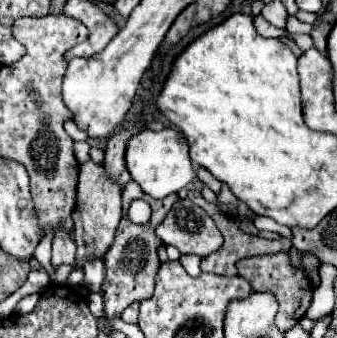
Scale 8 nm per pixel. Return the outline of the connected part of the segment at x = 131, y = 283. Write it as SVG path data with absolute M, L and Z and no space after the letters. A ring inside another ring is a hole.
M129 181L127 187L123 187L123 219L117 227L115 241L103 259L105 261L105 281L101 285L101 295L105 301L104 309L107 321L113 321L116 316L120 316L121 311L127 305L131 305L133 301L143 301L143 299L153 295L155 275L161 267L161 261L157 257L157 249L163 245L163 241L155 235L155 227L165 219L167 211L171 211L175 201L177 201L177 193L171 193L165 199L151 199L149 195L145 195L141 191L141 187L135 181ZM133 199L145 199L151 205L153 215L151 215L151 221L147 225L133 225L127 219L127 209L129 209L129 203Z

